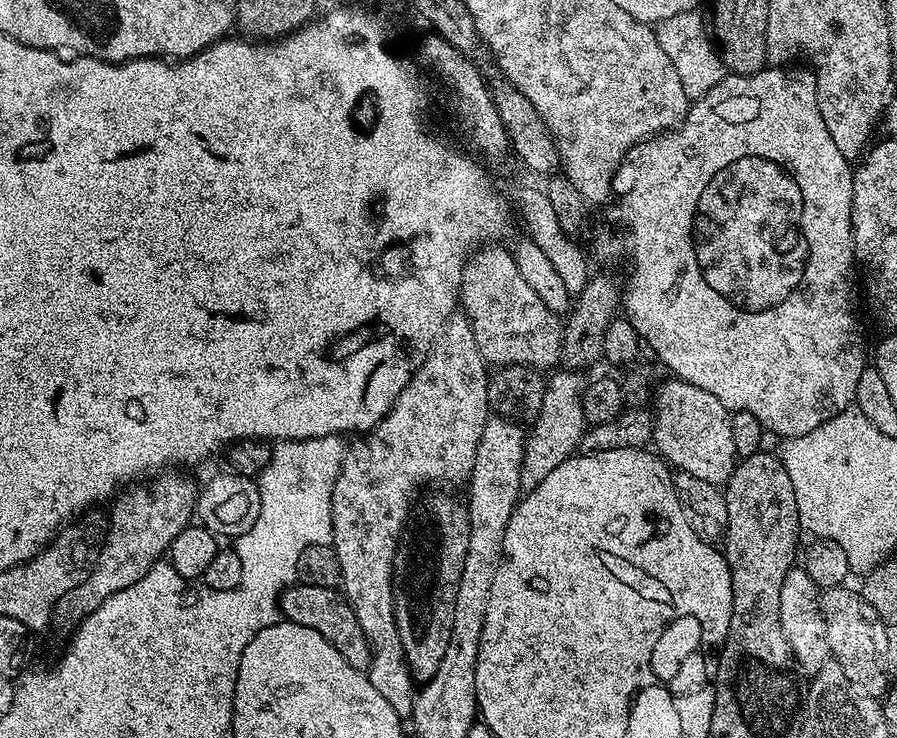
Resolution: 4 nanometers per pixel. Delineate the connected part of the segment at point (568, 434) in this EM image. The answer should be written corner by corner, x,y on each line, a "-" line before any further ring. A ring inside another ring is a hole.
556,370
547,377
542,408
538,418
532,421
527,429
524,441
524,457
520,471
520,487
524,492
534,491
542,482
542,478
550,474
550,470
558,470
558,466
562,466
562,462
566,462
569,456
577,451
586,427
582,414
585,383
585,377
579,371

